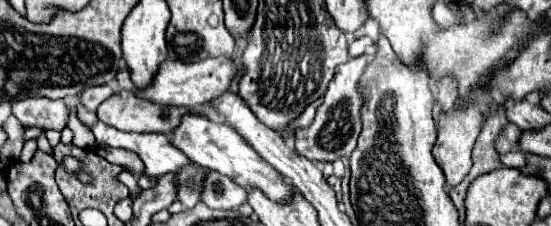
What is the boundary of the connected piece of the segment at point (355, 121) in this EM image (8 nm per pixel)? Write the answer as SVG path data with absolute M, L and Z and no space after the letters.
M355 57L349 59L349 63L343 63L337 67L335 77L331 79L327 91L325 91L325 99L317 109L315 121L311 123L311 127L307 129L297 129L295 131L295 149L299 151L299 155L307 157L307 159L321 159L321 161L335 161L339 157L347 157L353 153L357 139L359 139L359 131L361 131L361 107L363 107L363 95L359 89L359 81L361 75L367 67L367 57Z

